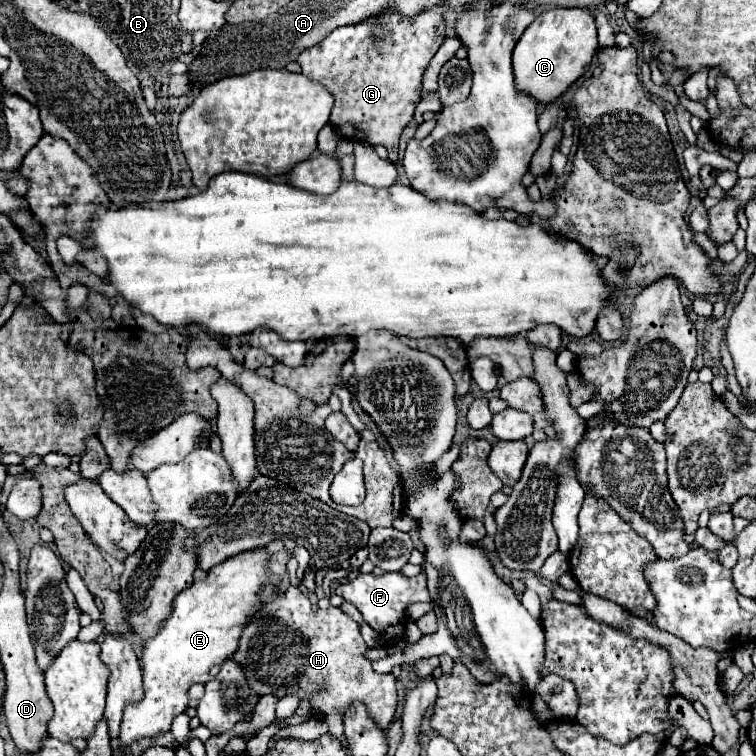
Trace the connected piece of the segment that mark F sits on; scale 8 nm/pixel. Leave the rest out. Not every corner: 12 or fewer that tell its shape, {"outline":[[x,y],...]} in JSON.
{"outline":[[359,573],[335,593],[377,633],[401,633],[407,605],[431,601],[425,573]]}

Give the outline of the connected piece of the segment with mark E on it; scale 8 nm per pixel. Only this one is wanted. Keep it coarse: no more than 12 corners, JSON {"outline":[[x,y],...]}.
{"outline":[[265,549],[211,567],[143,645],[121,749],[165,735],[259,609]]}

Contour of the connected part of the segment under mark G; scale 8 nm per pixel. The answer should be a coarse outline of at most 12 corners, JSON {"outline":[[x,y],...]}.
{"outline":[[443,7],[335,29],[297,61],[329,121],[397,163]]}

